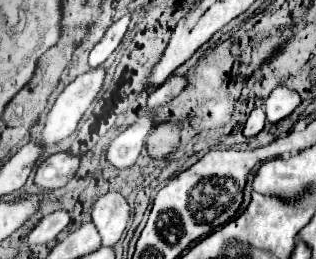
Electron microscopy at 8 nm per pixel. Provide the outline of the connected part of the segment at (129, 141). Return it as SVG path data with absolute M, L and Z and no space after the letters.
M157 115L139 117L129 129L125 129L119 137L111 141L107 159L119 169L131 167L137 161L141 149L145 147L147 135L153 131L155 125L157 125Z

